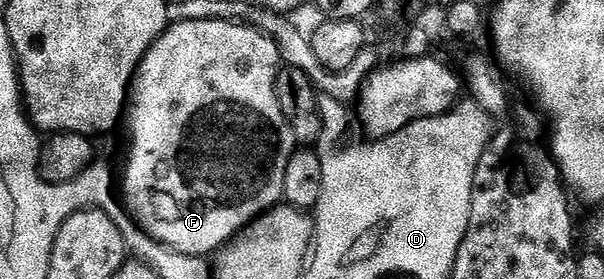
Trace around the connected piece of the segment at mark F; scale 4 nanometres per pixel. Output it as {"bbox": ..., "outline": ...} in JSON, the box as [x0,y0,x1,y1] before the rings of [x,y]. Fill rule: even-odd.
{"bbox":[122,20,294,258],"outline":[[[199,20],[198,22],[169,24],[168,29],[150,46],[150,50],[142,57],[139,66],[136,68],[136,75],[132,78],[132,87],[128,93],[128,102],[126,105],[126,124],[128,120],[128,157],[124,160],[124,184],[122,180],[122,203],[124,207],[128,209],[128,215],[136,221],[136,225],[138,225],[150,239],[155,240],[157,244],[164,244],[167,248],[173,248],[175,252],[181,252],[187,256],[208,258],[219,252],[229,240],[233,240],[235,236],[240,235],[244,227],[246,227],[251,220],[256,220],[263,212],[270,211],[271,208],[277,207],[277,205],[283,201],[284,191],[282,190],[282,182],[286,179],[286,162],[294,151],[294,141],[292,132],[288,129],[286,118],[282,114],[282,106],[278,106],[276,74],[280,71],[281,67],[282,61],[278,46],[268,35],[264,32],[259,32],[257,28],[252,28],[248,24],[235,24],[232,20]]]}

